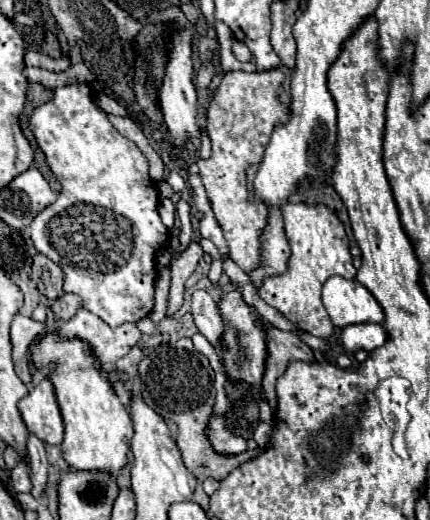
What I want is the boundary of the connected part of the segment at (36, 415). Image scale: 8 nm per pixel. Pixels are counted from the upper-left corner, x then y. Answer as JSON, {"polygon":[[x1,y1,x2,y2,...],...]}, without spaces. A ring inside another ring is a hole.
{"polygon":[[45,377,37,387,29,391,27,397,21,399,19,411,31,433,49,445,61,445,63,417,49,377]]}

